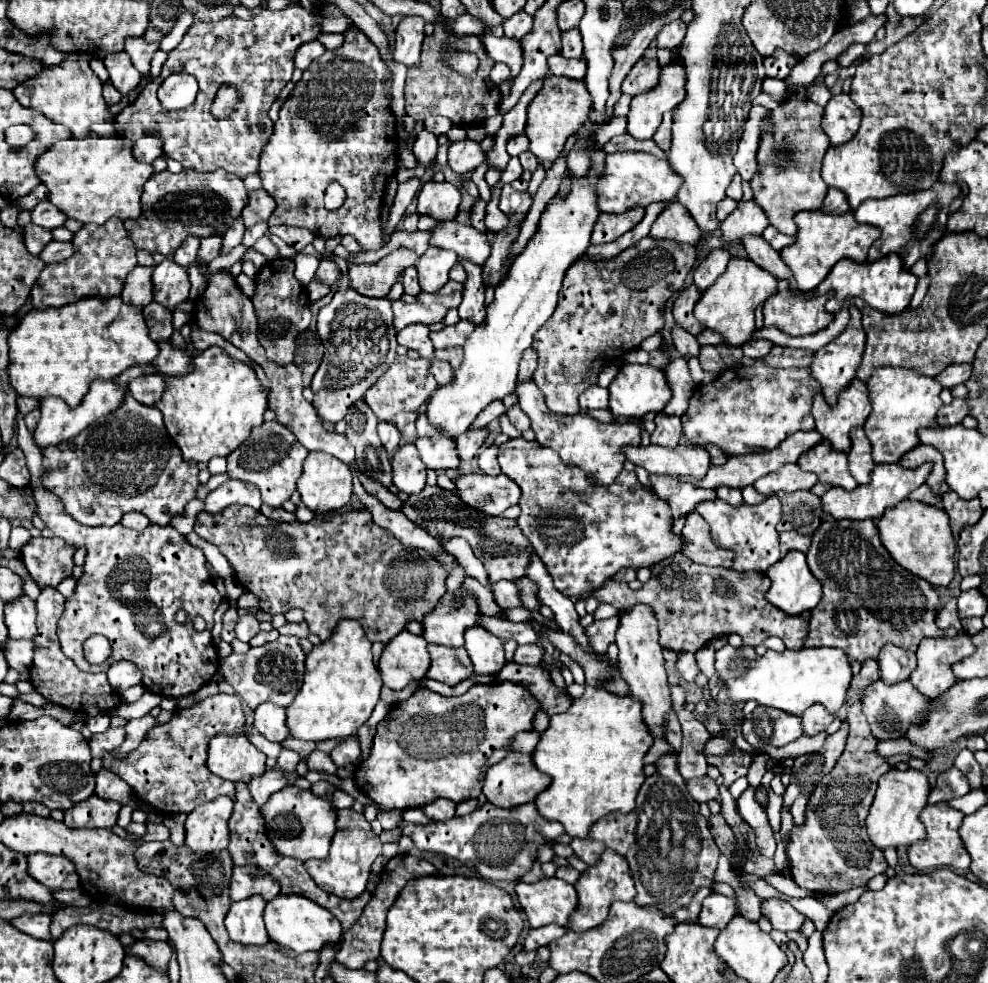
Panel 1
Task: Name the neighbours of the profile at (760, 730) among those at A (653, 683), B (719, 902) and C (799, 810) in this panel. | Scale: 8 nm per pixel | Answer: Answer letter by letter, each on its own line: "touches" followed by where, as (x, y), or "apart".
A: apart
B: apart
C: apart

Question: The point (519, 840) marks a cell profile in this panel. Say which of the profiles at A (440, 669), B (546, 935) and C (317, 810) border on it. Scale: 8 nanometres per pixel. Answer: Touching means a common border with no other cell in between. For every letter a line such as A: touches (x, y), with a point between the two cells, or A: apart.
A: apart
B: apart
C: apart

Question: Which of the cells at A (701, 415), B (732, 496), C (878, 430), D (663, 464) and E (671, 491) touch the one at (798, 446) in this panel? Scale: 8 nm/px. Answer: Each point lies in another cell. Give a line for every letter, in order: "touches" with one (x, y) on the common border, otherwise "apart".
A: touches (773, 447)
B: touches (728, 487)
C: apart
D: touches (695, 477)
E: touches (695, 485)

